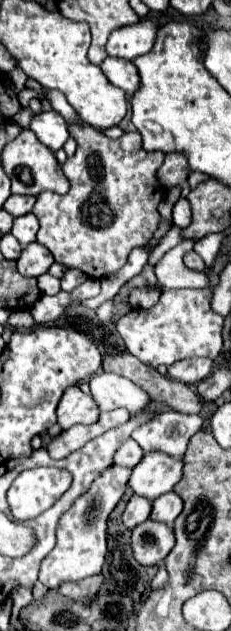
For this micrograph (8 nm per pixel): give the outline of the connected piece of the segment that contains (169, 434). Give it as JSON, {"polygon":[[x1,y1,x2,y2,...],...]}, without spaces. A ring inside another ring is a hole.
{"polygon":[[175,410,161,412,151,422,139,426,133,432,133,440,145,450,161,450,175,458,181,458,185,454,187,442,193,434,197,434,203,428,203,418,199,414,179,414]]}

